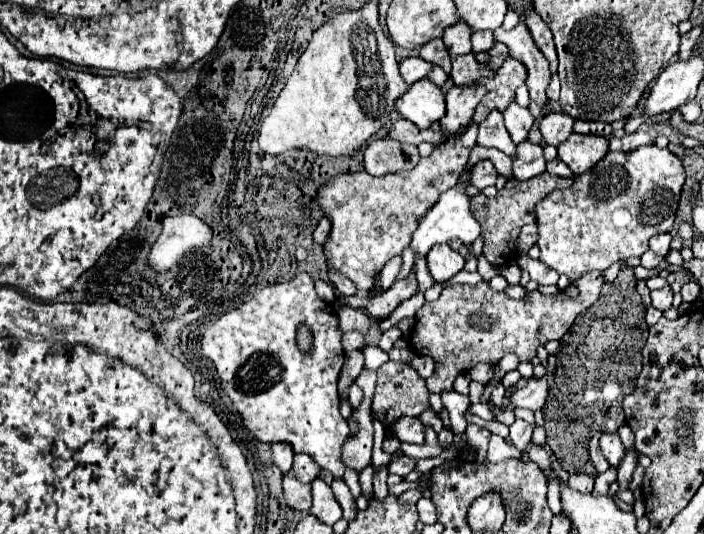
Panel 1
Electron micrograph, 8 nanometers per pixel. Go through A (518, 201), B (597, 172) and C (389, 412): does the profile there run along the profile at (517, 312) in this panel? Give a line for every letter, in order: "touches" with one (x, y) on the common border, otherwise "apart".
A: apart
B: touches (587, 273)
C: touches (426, 386)

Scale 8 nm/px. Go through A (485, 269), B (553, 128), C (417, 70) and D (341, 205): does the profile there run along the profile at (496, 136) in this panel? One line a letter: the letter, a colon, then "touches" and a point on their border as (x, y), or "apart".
A: apart
B: apart
C: apart
D: touches (477, 133)

